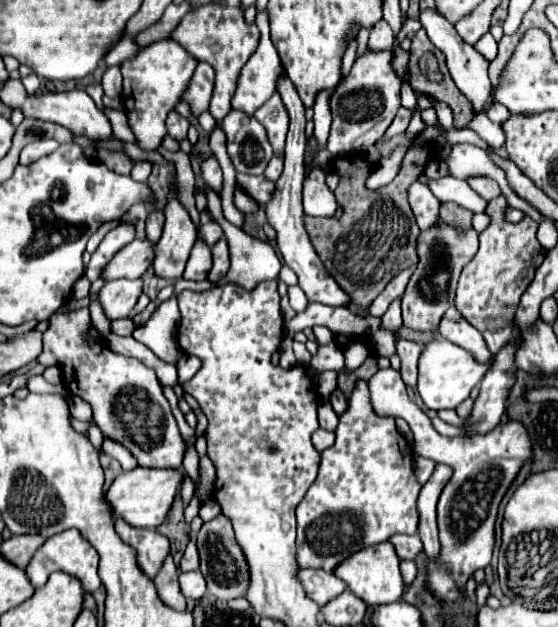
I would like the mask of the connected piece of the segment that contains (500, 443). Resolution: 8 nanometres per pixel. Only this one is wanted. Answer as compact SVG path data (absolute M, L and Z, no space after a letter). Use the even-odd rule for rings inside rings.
M393 368L379 370L375 376L369 378L367 386L369 400L377 416L403 418L409 424L414 434L413 450L416 455L446 464L453 470L451 480L443 488L437 506L439 540L443 548L437 562L431 560L429 564L429 586L433 594L445 604L459 602L461 598L457 598L457 590L453 590L453 578L457 578L457 582L467 582L467 578L475 570L485 568L491 562L499 504L523 464L533 460L533 444L529 440L527 428L523 422L507 420L499 422L487 434L475 434L471 438L447 438L433 428L427 414L409 398L401 374ZM449 574L453 574L453 578L449 578Z

